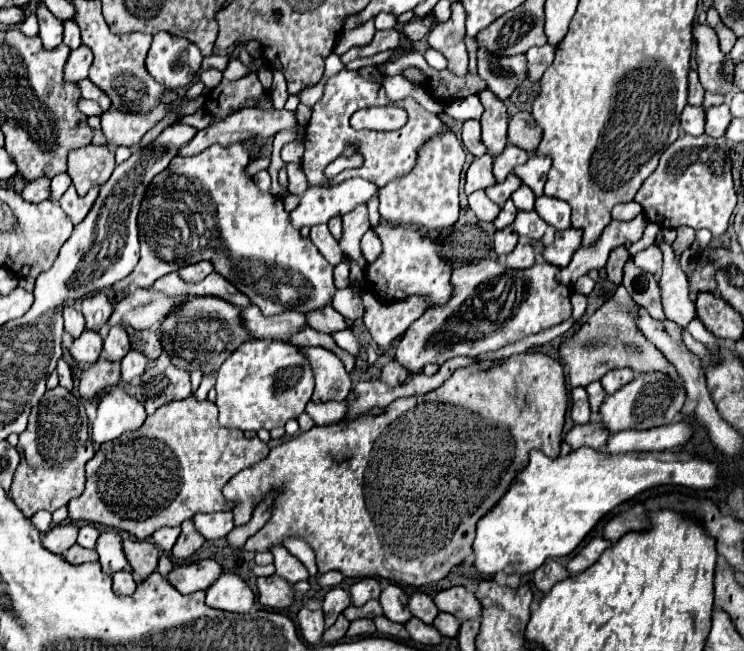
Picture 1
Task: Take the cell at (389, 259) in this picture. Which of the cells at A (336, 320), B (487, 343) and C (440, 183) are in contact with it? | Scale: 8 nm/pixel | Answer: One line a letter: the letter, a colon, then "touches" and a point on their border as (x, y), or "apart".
A: apart
B: touches (451, 296)
C: touches (405, 226)

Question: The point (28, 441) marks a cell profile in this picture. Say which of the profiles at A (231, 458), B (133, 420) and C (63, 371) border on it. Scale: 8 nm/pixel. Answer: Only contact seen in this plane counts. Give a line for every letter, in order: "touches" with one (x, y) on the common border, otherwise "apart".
A: touches (84, 476)
B: touches (91, 439)
C: touches (64, 387)

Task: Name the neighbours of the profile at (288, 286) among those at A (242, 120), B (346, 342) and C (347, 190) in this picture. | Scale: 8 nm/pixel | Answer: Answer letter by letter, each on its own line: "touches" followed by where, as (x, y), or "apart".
A: touches (209, 146)
B: apart
C: touches (293, 224)

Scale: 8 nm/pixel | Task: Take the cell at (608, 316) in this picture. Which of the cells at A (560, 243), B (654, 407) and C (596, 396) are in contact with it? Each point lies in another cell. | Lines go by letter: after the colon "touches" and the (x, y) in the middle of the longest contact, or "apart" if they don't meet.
A: apart
B: touches (658, 370)
C: touches (591, 382)

